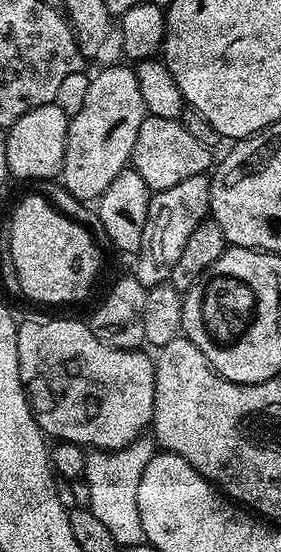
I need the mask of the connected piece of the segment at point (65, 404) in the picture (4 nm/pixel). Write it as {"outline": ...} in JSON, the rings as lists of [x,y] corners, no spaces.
{"outline":[[[29,318],[17,327],[17,351],[19,352],[19,376],[21,384],[25,387],[25,396],[29,400],[29,408],[33,412],[33,419],[39,423],[42,431],[50,439],[63,442],[76,442],[82,448],[93,450],[122,450],[124,446],[130,446],[137,438],[146,433],[147,427],[153,421],[153,405],[155,404],[155,362],[148,358],[144,349],[116,350],[107,344],[103,344],[93,335],[91,328],[84,321],[76,322],[73,318],[49,318],[46,322],[36,322]]]}

